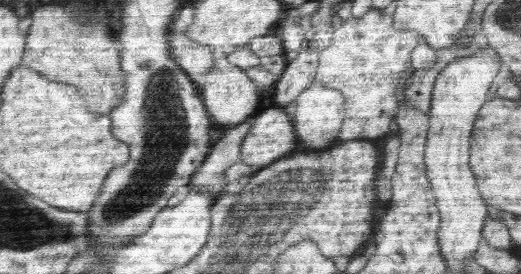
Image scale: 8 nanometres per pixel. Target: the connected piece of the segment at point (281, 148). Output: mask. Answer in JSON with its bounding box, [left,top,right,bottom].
[240,108,297,166]

